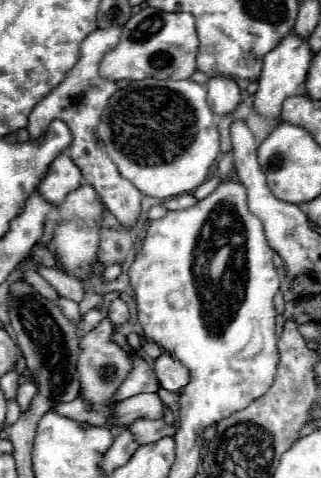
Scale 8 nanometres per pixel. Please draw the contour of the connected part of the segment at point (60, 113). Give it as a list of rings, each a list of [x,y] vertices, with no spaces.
[[[113,25],[109,29],[91,31],[85,37],[85,41],[81,43],[81,51],[79,51],[79,59],[77,59],[75,67],[31,111],[27,129],[29,129],[29,137],[37,139],[47,130],[47,125],[53,119],[65,121],[67,127],[73,133],[73,143],[71,143],[67,153],[75,161],[75,165],[81,169],[85,185],[91,185],[99,193],[103,205],[119,219],[119,223],[123,227],[131,227],[139,217],[143,195],[139,193],[139,189],[135,189],[135,185],[131,185],[127,179],[123,179],[119,175],[115,163],[109,159],[109,155],[105,151],[105,145],[97,137],[97,125],[101,121],[101,113],[107,107],[109,97],[117,91],[115,81],[109,81],[109,79],[99,75],[99,63],[101,63],[103,55],[119,43],[119,37],[121,37],[121,27],[119,25]]]

